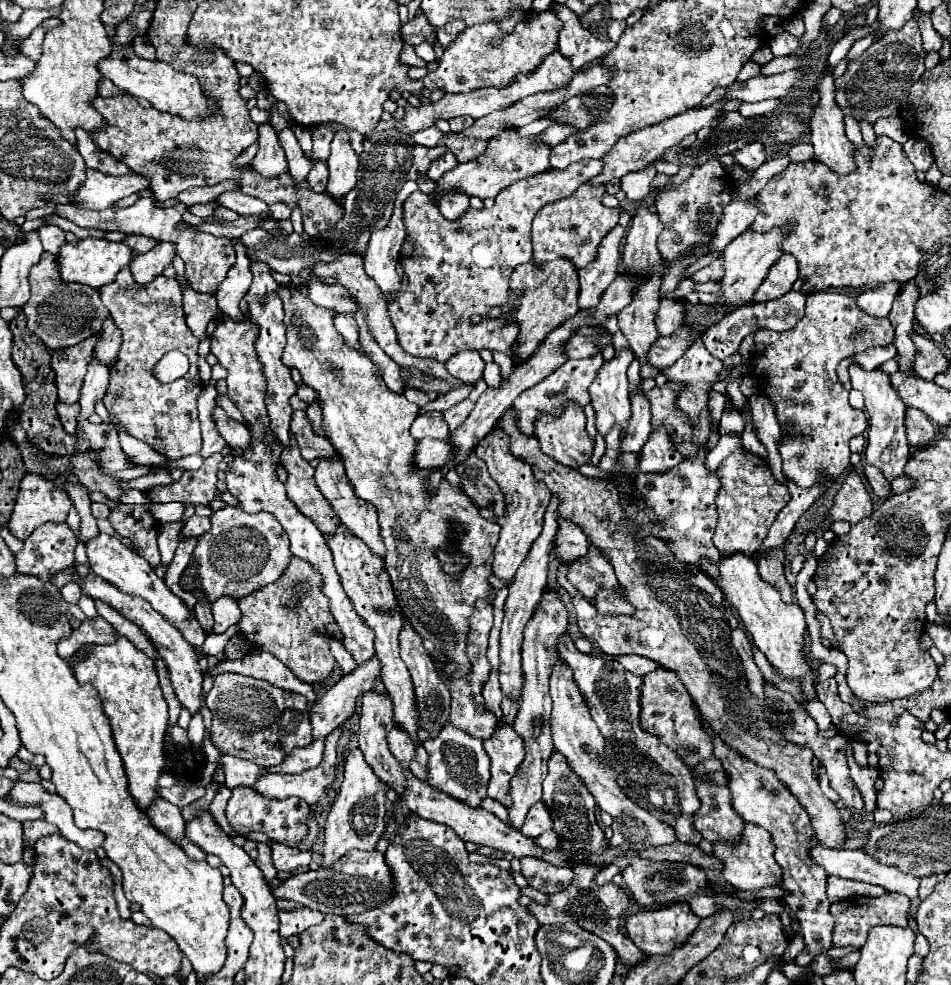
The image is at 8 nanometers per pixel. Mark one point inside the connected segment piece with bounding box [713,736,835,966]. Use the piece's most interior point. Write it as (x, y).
(758, 797)

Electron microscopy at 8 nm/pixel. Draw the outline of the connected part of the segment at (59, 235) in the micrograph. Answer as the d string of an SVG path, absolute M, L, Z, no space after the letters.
M41 226L39 228L39 238L43 242L45 252L51 252L55 256L59 256L61 246L67 242L65 240L65 232L59 226Z

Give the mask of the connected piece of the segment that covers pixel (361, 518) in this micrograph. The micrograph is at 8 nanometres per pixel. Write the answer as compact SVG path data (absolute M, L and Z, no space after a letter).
M339 456L335 460L329 460L329 458L323 458L315 470L315 480L319 484L319 490L323 492L323 496L327 496L327 500L331 500L331 506L335 508L335 514L341 518L343 526L355 534L357 538L361 538L379 558L385 558L385 544L383 544L383 538L381 538L381 528L379 528L379 522L377 522L377 510L371 502L365 502L361 500L349 480L347 480L347 474L345 474L345 468L343 468L343 462L339 460Z

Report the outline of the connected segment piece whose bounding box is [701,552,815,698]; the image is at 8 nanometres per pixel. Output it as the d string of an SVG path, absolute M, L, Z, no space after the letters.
M743 552L721 556L717 564L713 564L709 558L703 556L701 568L721 588L725 600L737 608L745 624L745 630L751 634L755 646L767 656L767 660L781 672L783 678L793 678L793 676L801 678L807 698L813 698L815 678L811 674L811 668L803 660L803 634L807 628L803 610L797 604L785 604L781 600L781 594L759 576L755 568L755 560L745 556Z

